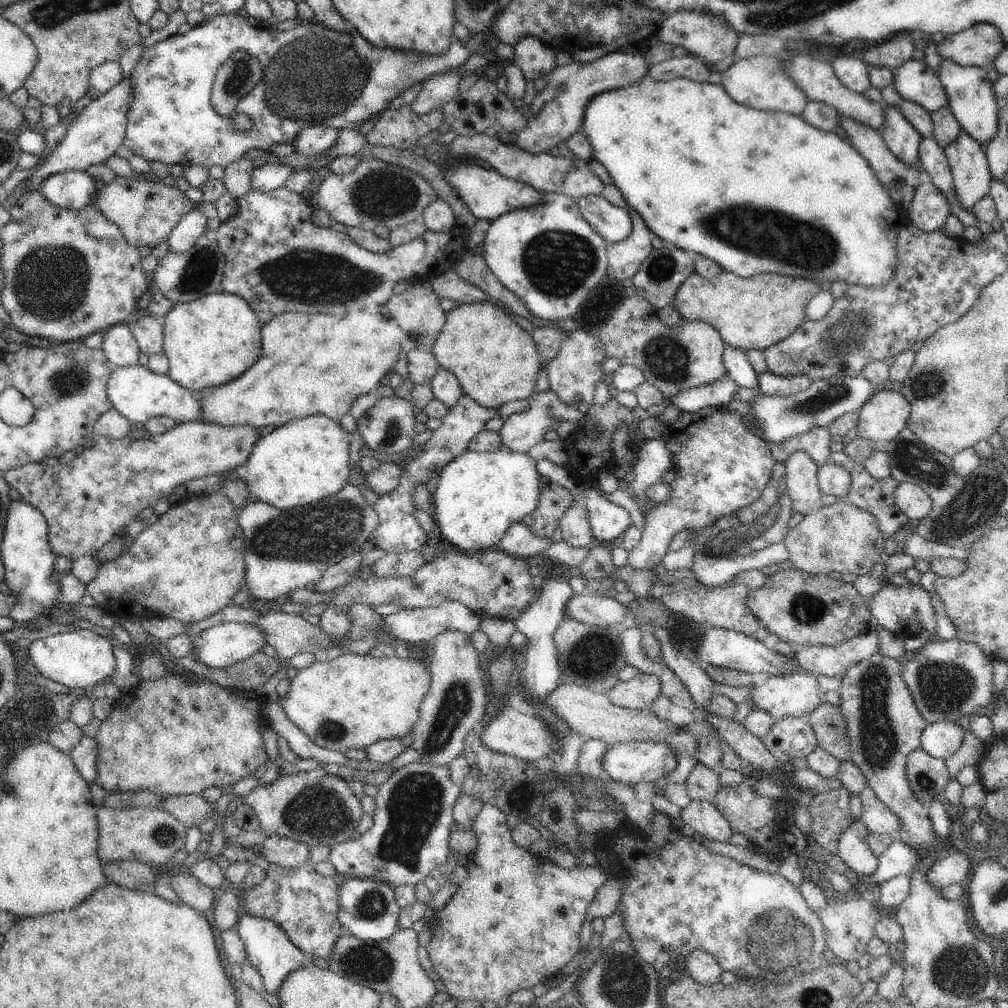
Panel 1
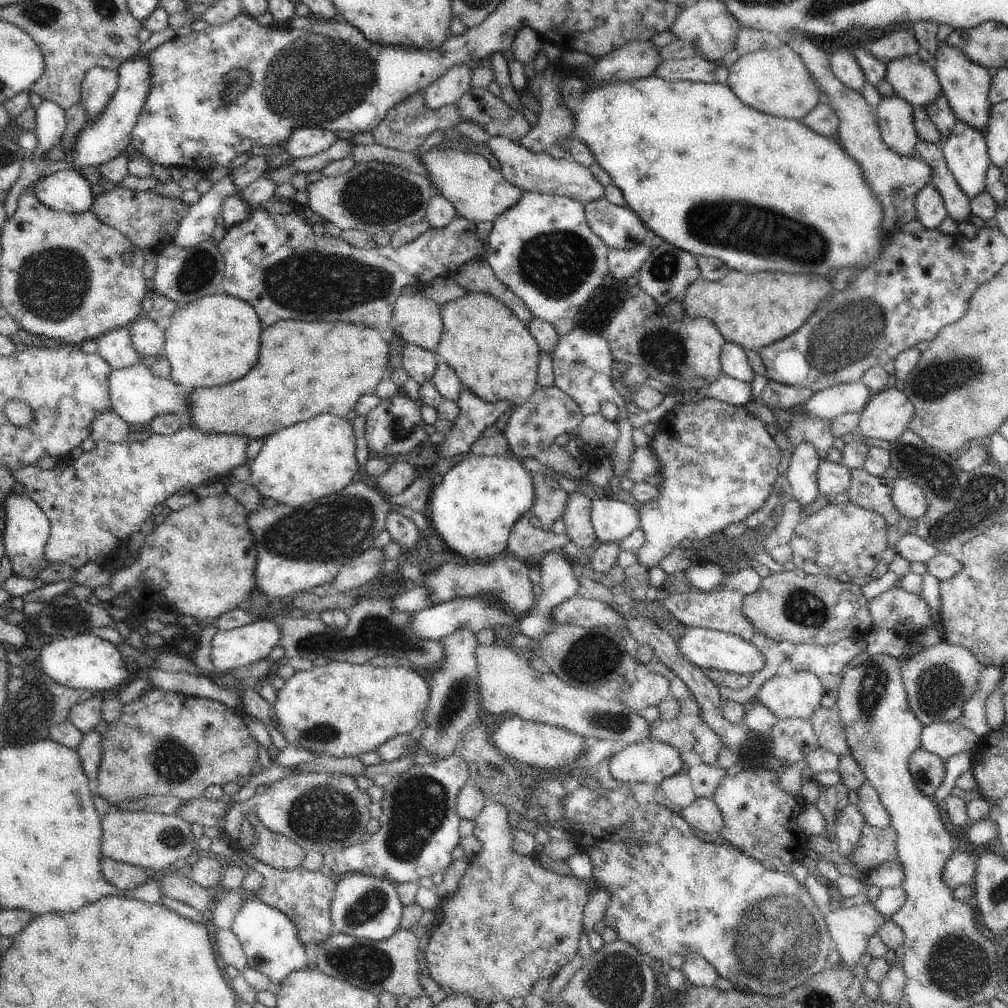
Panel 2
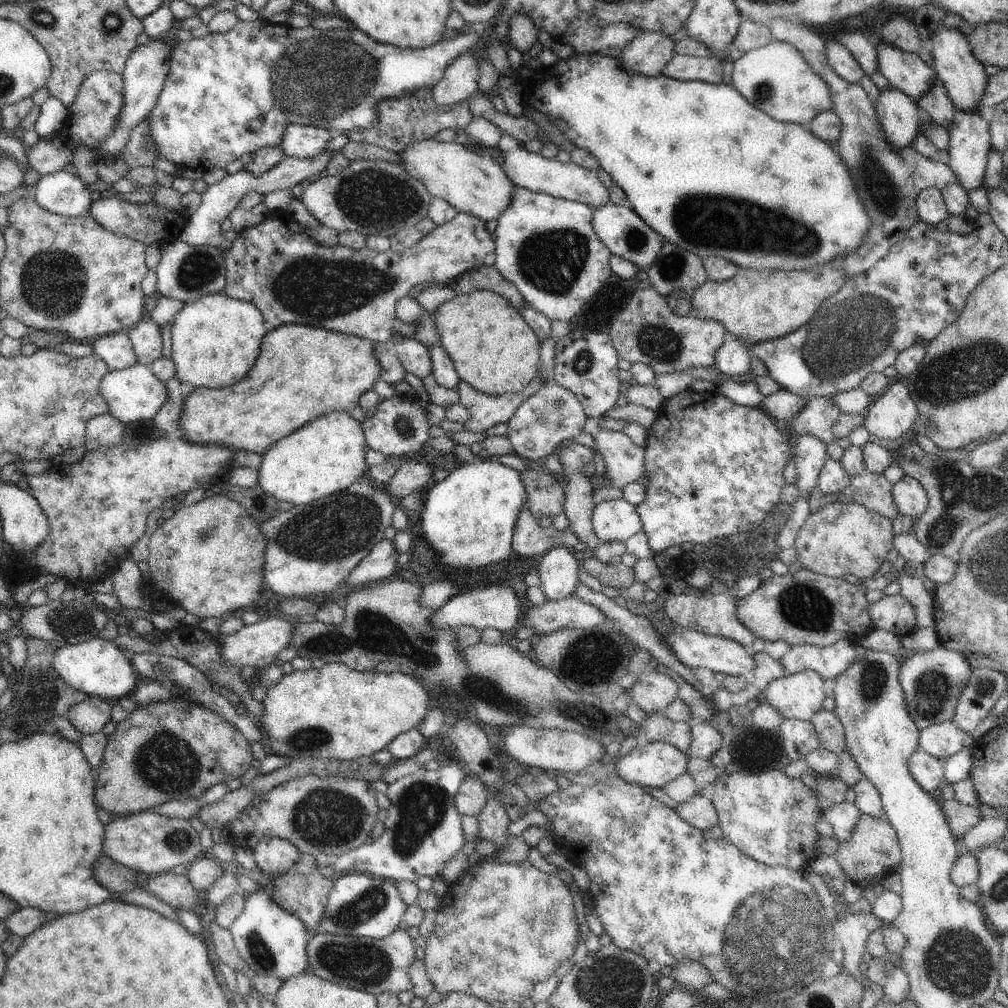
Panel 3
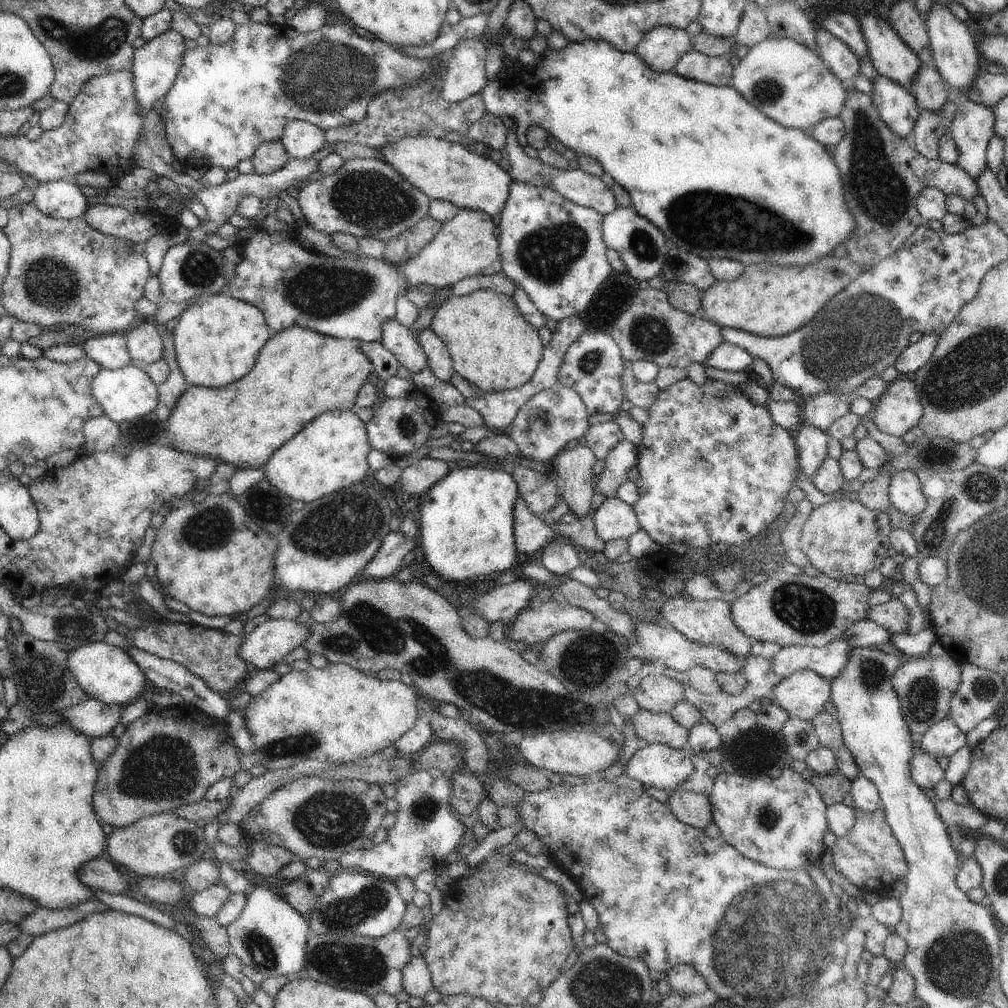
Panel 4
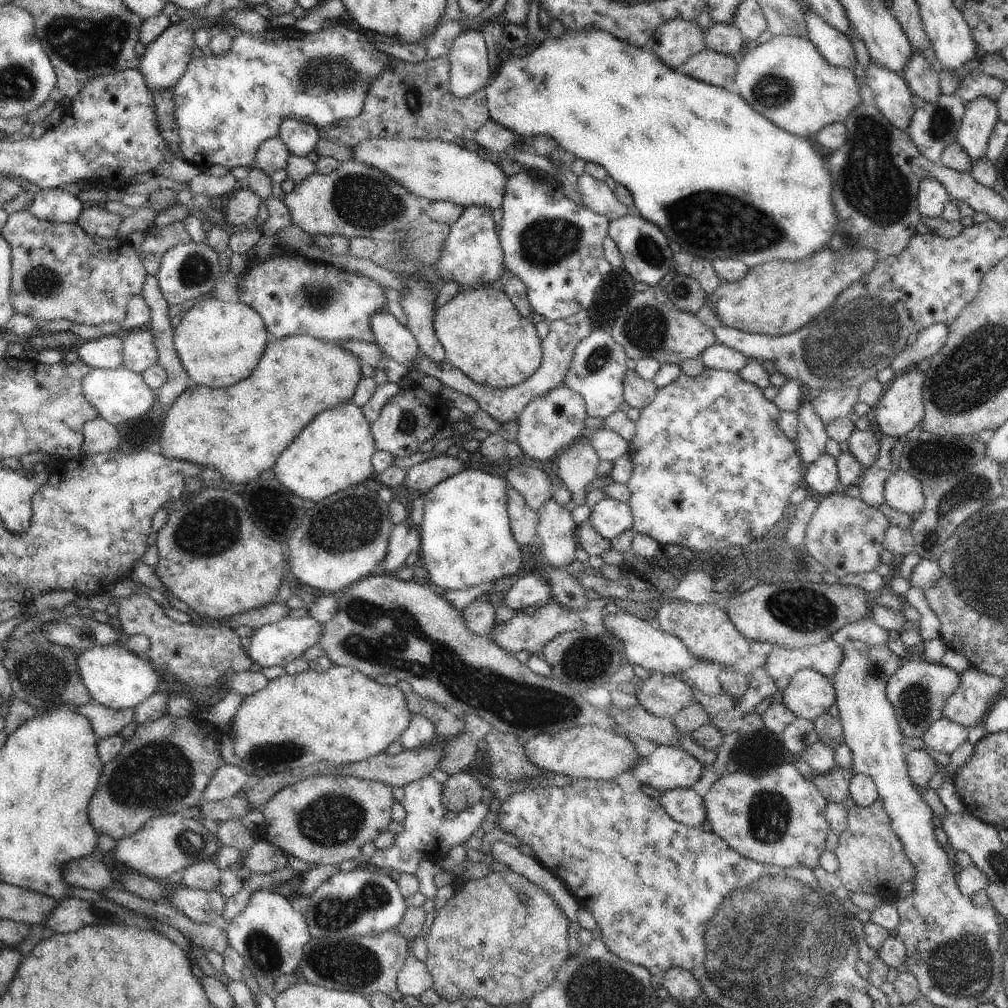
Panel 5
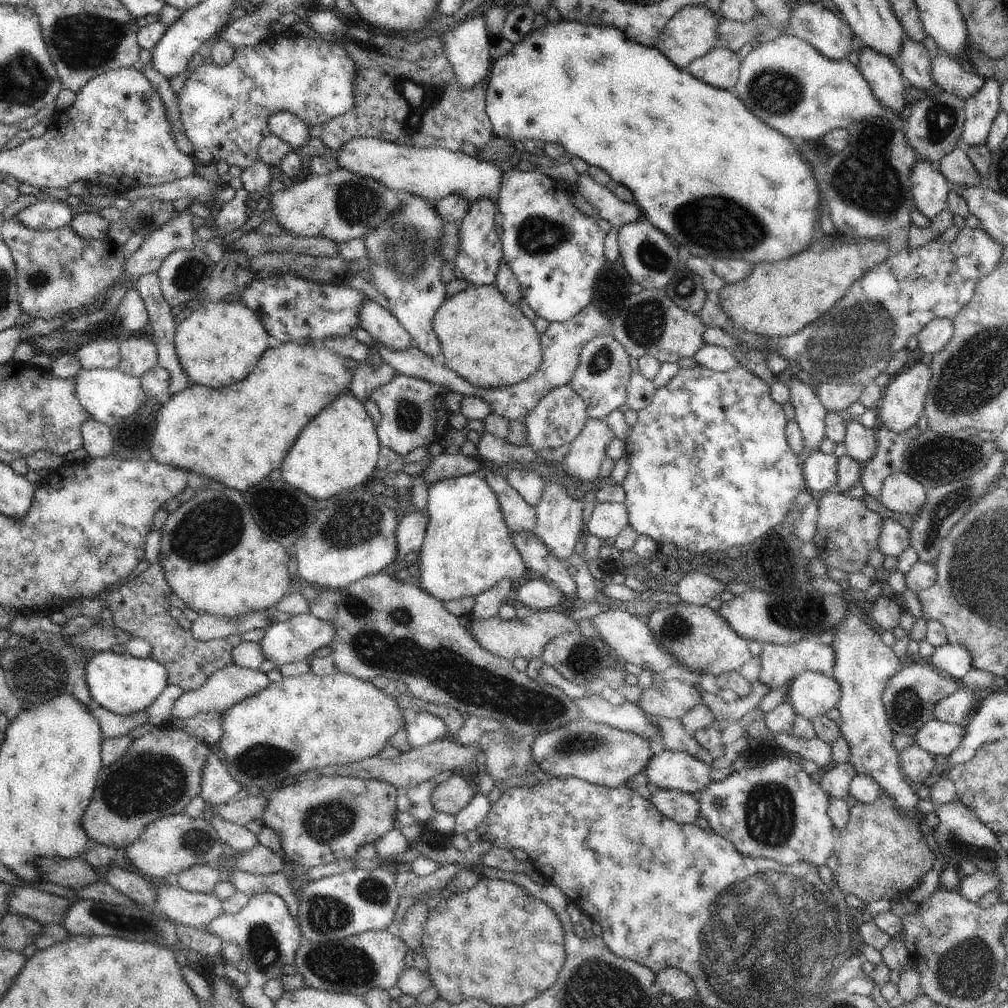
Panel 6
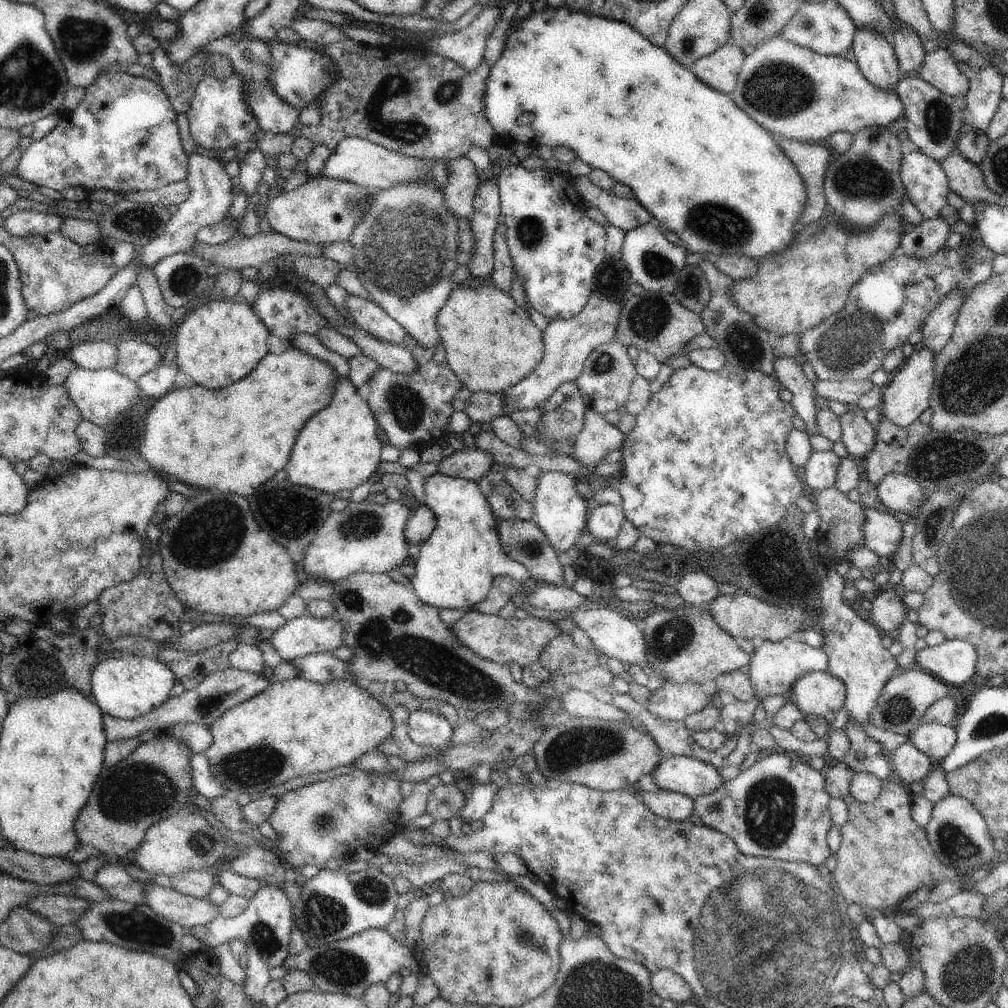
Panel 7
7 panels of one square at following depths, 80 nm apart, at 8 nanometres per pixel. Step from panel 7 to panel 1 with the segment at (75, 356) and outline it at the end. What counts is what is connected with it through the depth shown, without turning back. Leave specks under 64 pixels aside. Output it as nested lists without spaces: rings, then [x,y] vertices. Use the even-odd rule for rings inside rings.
[[[130,323],[114,325],[107,330],[103,336],[101,349],[115,368],[137,365],[141,353]]]

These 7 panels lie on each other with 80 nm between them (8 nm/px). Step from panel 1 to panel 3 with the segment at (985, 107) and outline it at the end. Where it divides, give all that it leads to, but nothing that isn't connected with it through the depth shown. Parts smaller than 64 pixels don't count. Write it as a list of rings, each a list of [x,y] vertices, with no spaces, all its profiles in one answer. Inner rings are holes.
[[[943,20],[937,24],[937,29],[930,40],[929,46],[934,58],[934,76],[946,85],[947,93],[952,97],[956,110],[978,110],[977,102],[984,94],[991,69],[975,57],[967,36],[960,28],[944,27],[942,22]]]

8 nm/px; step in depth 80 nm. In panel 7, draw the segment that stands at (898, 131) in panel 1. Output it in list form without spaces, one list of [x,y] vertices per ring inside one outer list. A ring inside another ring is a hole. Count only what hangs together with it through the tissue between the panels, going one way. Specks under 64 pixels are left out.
[[[864,25],[855,32],[852,50],[862,74],[876,86],[896,90],[899,80],[899,60],[886,37]]]

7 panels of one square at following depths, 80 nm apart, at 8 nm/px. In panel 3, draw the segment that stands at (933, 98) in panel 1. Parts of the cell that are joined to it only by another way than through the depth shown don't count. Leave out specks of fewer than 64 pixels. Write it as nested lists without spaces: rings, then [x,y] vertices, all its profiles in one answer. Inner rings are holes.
[[[878,41],[875,45],[877,70],[895,89],[917,100],[931,87],[934,70],[918,57],[896,48],[892,43]]]

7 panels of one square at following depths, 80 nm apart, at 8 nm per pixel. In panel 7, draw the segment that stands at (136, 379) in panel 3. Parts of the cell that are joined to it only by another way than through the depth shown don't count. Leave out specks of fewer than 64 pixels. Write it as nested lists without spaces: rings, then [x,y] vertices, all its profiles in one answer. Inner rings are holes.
[[[76,367],[68,374],[62,386],[80,410],[82,419],[93,422],[99,427],[106,426],[114,418],[114,414],[124,412],[136,402],[136,396],[140,396],[137,383],[114,369],[91,371]]]

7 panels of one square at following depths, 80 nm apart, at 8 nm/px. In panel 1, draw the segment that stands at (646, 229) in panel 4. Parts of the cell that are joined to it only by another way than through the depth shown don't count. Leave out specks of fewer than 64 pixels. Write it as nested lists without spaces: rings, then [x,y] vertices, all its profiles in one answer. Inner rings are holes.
[[[590,195],[577,200],[580,214],[586,222],[598,233],[603,236],[608,245],[619,243],[626,240],[632,234],[633,220],[627,209],[614,206],[606,197],[600,195]]]

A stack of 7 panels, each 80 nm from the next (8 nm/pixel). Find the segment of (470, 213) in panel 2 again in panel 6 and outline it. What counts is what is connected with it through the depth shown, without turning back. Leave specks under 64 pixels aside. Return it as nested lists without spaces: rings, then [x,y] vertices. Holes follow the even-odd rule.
[[[372,137],[351,138],[335,152],[334,158],[337,162],[337,170],[349,170],[352,174],[375,180],[379,185],[396,192],[404,191],[422,195],[432,204],[452,193],[465,196],[470,202],[478,200],[480,197],[490,197],[494,202],[497,202],[503,175],[503,171],[492,163],[476,160],[463,152],[455,153],[440,147],[419,149],[418,147],[400,146]]]

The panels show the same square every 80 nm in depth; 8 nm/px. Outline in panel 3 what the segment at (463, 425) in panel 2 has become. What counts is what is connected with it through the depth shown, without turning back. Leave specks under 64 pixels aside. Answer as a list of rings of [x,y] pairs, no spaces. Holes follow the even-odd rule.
[[[538,373],[531,384],[520,392],[490,396],[461,380],[456,388],[461,398],[459,402],[471,412],[470,420],[464,424],[465,430],[484,433],[496,424],[507,423],[518,407],[544,385],[545,378]]]

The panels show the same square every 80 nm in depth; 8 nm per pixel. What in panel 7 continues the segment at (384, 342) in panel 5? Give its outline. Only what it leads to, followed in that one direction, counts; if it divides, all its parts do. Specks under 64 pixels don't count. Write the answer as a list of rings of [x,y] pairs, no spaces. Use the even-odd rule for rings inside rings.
[[[347,295],[344,302],[344,308],[366,332],[394,344],[401,344],[408,335],[406,329],[374,301],[360,295]]]

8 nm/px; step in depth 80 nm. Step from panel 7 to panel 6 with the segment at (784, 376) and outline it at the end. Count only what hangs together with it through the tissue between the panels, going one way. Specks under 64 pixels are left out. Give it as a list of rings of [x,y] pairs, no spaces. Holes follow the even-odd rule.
[[[790,377],[787,386],[790,390],[789,402],[794,406],[795,421],[800,427],[805,440],[803,460],[814,454],[825,436],[825,416],[827,410],[822,406],[820,399],[811,382],[802,382]]]

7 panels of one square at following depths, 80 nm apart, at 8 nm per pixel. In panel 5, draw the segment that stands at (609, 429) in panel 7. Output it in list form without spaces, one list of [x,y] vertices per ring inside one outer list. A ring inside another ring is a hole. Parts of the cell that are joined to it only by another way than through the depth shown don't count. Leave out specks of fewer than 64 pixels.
[[[580,436],[567,449],[563,456],[555,459],[558,475],[565,486],[572,491],[572,501],[578,506],[584,504],[586,486],[597,478],[599,460],[598,451],[594,448],[591,438]]]

